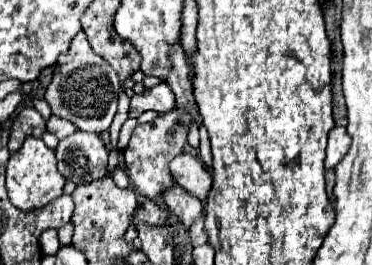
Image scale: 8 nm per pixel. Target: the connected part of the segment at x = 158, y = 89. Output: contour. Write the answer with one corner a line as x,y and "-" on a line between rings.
163,82
163,84
157,84
155,88
145,90
145,94
135,94
131,98
129,116
139,118
141,112
149,110
157,110
159,114
165,114
173,108
175,108
175,96
173,96
171,88

